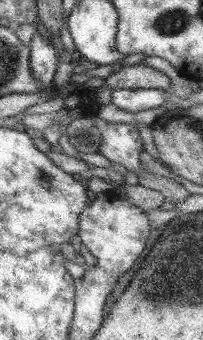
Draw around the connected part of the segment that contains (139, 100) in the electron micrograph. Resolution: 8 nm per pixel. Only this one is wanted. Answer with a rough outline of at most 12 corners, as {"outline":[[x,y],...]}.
{"outline":[[119,89],[110,103],[124,112],[165,107],[165,90]]}

